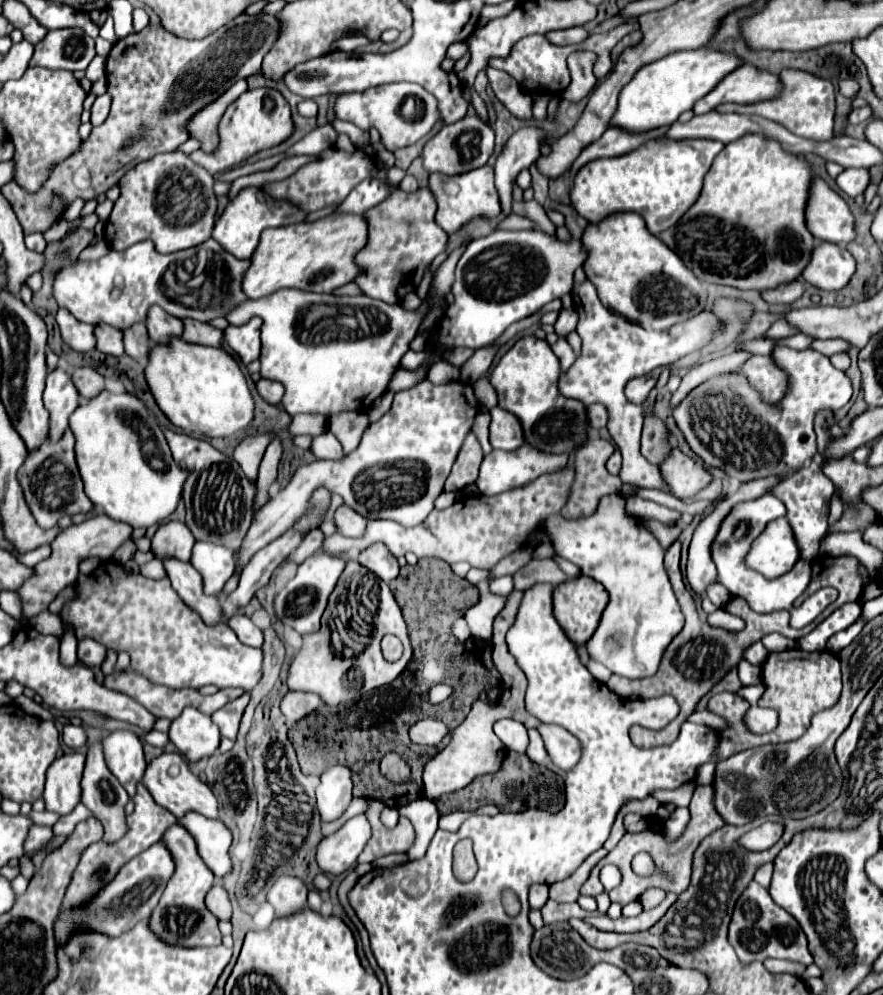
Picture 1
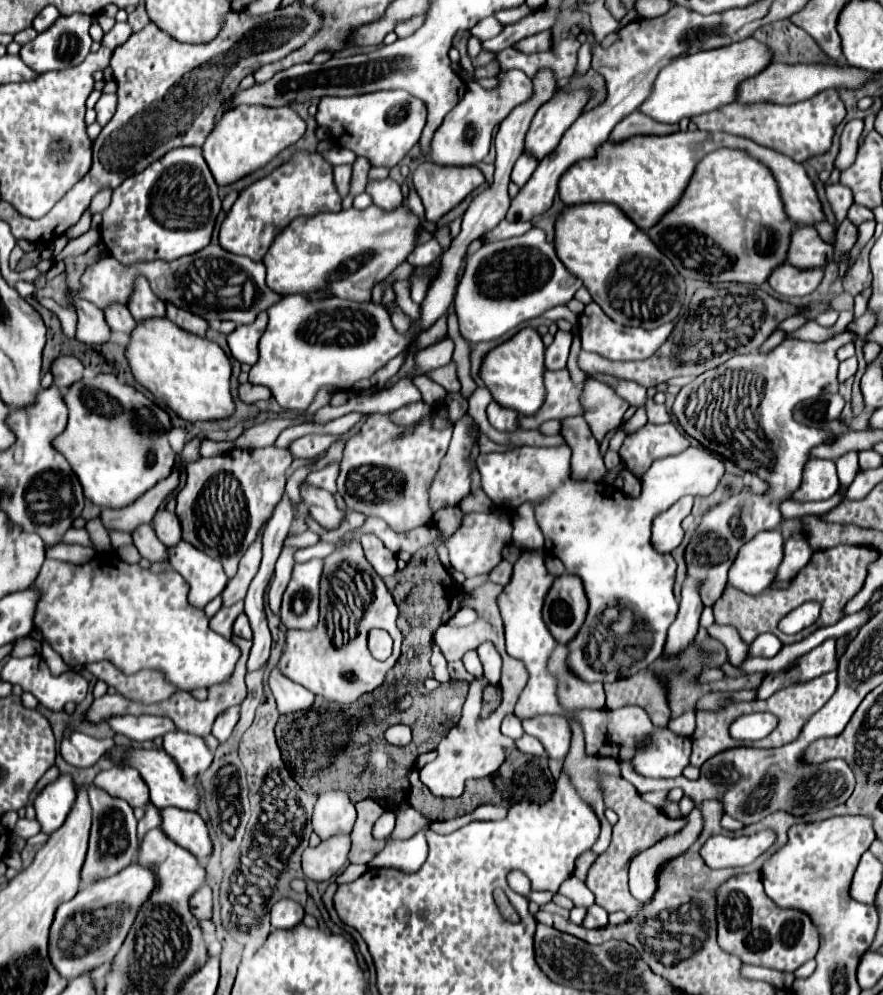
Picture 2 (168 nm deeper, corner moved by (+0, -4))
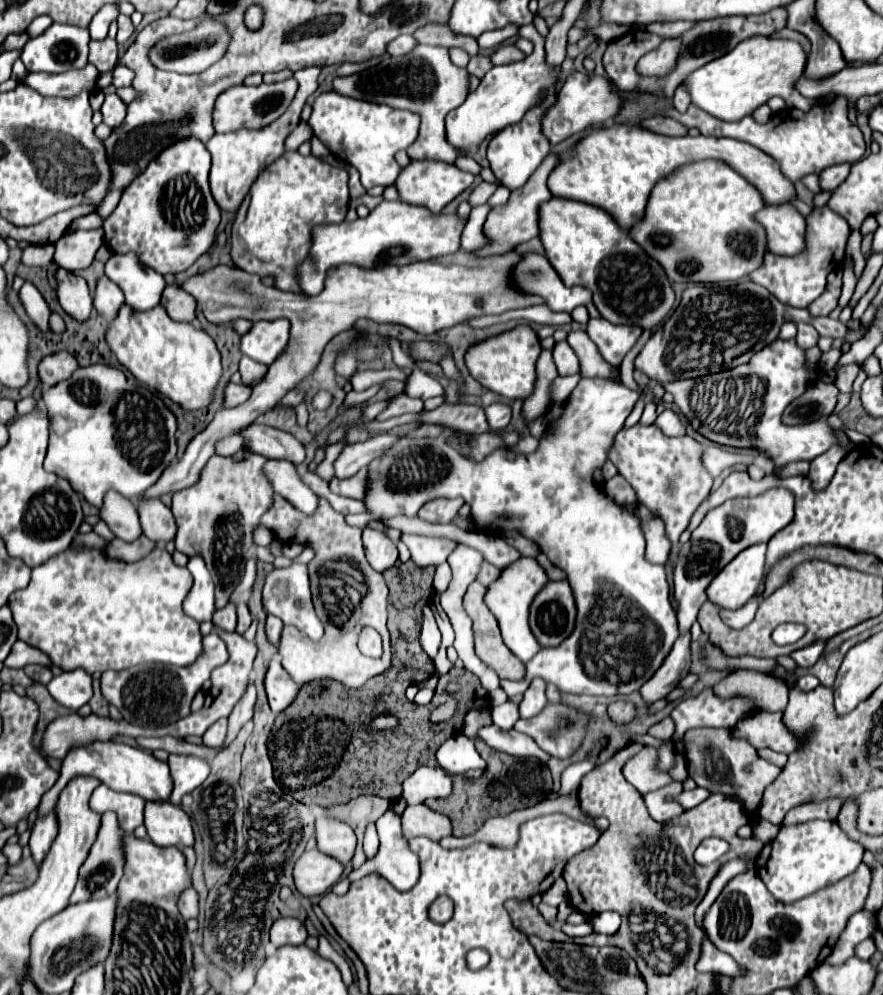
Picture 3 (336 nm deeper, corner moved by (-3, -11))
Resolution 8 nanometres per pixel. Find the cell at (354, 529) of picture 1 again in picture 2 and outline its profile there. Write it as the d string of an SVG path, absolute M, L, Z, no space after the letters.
M305 481L299 485L299 493L305 505L309 505L311 517L319 525L323 525L329 531L341 525L343 511L337 507L335 497L331 493L325 493L325 489L313 489L313 485L305 485Z

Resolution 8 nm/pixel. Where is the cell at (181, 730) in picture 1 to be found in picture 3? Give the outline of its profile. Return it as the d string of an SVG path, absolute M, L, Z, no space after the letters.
M170 754L168 766L170 766L170 776L174 780L172 804L180 804L180 798L198 788L210 774L208 762L198 756Z

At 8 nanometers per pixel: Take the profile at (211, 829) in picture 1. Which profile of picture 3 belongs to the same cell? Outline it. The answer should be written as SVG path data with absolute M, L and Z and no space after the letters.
M146 804L144 826L158 846L194 846L194 828L190 816L174 804Z

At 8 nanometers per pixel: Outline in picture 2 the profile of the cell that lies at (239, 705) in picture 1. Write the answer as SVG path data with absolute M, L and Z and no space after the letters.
M231 707L231 709L227 709L225 713L221 713L215 719L215 725L213 725L213 731L211 733L215 735L215 739L219 743L223 743L223 741L229 739L233 727L237 725L237 719L239 719L239 707Z

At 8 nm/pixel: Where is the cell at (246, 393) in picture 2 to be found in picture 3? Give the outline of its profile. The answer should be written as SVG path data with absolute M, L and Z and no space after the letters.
M228 384L226 386L226 400L224 400L224 406L226 408L232 408L232 406L238 406L238 404L244 404L252 394L252 388L244 386L244 384Z

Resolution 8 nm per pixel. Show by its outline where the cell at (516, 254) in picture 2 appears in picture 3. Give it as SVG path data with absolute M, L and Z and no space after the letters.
M536 252L520 254L520 262L514 264L512 270L510 270L510 286L516 288L522 294L540 296L546 302L546 306L554 312L572 312L576 306L584 306L592 300L592 294L588 292L588 288L582 288L582 286L568 288L568 286L564 286L558 272L548 262L548 258L544 254L536 254Z

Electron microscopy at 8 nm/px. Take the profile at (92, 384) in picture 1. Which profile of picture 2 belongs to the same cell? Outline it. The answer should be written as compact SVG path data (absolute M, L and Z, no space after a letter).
M61 355L51 363L51 375L53 385L65 391L69 385L73 385L83 377L83 363L73 355Z

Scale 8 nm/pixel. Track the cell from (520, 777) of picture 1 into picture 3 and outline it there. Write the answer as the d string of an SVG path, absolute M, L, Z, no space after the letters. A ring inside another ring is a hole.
M478 740L478 750L488 764L486 772L478 780L456 778L452 796L448 796L444 800L426 800L424 802L430 810L446 814L450 818L454 836L472 834L482 826L482 822L486 818L498 816L498 814L502 816L512 810L520 810L520 808L528 808L528 806L536 806L538 802L546 800L552 794L550 770L546 764L538 762L536 758L530 758L530 760L516 758L516 756L510 756L510 754L490 748L482 740ZM458 800L460 800L460 808L458 808Z

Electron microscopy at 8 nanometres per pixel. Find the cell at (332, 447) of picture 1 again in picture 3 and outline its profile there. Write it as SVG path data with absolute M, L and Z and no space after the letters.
M252 424L250 428L244 428L240 436L250 440L250 450L256 454L276 458L276 460L288 460L292 464L304 462L306 446L288 432L282 432L270 426Z

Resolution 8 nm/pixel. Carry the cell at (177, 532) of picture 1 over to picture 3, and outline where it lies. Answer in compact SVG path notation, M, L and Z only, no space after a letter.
M140 500L140 524L144 536L148 536L152 542L170 542L176 536L176 520L168 506L164 506L160 500Z

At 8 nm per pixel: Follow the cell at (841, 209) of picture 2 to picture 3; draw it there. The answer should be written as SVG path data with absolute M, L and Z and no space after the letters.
M828 206L814 208L806 220L808 220L808 252L804 256L794 258L776 256L768 252L768 256L764 256L764 268L760 268L760 272L752 272L750 276L756 284L772 292L780 302L796 308L808 308L824 292L826 276L832 270L840 268L844 262L846 240L850 236L848 222Z

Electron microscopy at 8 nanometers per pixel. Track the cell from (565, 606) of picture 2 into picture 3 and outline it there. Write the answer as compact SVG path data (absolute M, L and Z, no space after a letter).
M568 580L550 582L532 602L530 624L542 646L562 644L576 624L576 602Z

